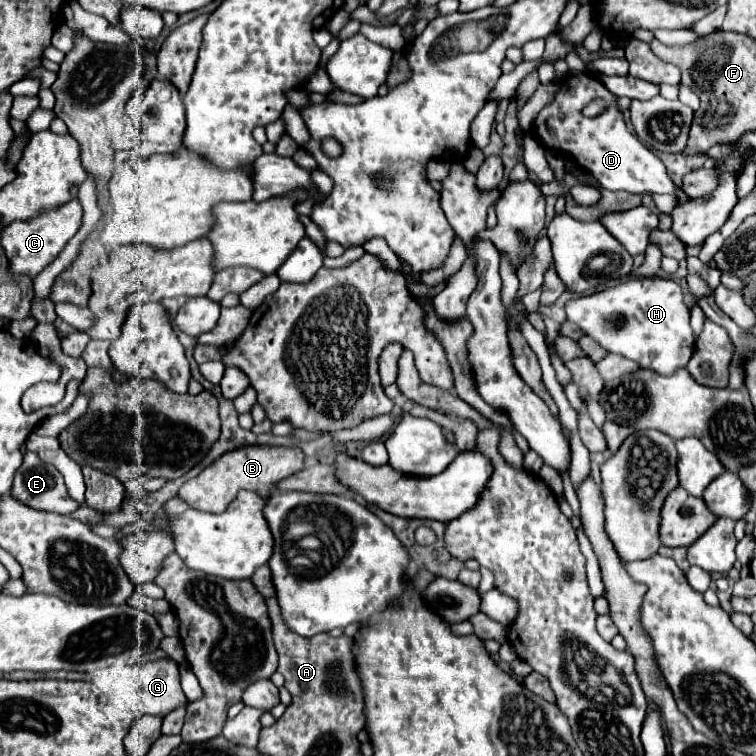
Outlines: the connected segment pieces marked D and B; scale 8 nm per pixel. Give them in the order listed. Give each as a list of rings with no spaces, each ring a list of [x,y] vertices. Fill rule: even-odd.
[[[569,73],[569,77],[563,77],[559,81],[559,91],[555,93],[553,101],[547,103],[535,117],[533,137],[545,149],[569,155],[581,169],[589,171],[607,191],[629,191],[635,195],[673,193],[681,203],[689,199],[671,181],[663,161],[653,151],[649,151],[635,135],[629,133],[623,119],[623,111],[617,105],[617,97],[611,91],[607,91],[607,87],[595,75]],[[595,97],[605,99],[611,107],[603,115],[589,119],[581,111]]]
[[[241,447],[237,451],[225,453],[215,463],[211,463],[201,475],[187,481],[177,497],[183,499],[191,509],[205,513],[221,513],[237,497],[239,491],[253,491],[263,499],[269,499],[277,491],[277,483],[285,477],[301,471],[305,465],[305,455],[299,449],[287,447]]]

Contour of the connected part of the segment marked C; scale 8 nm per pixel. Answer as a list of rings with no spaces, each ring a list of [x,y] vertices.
[[[79,199],[73,203],[65,203],[65,207],[53,207],[53,211],[45,211],[45,215],[37,215],[37,219],[29,219],[29,223],[9,223],[1,235],[1,245],[11,263],[11,273],[35,277],[41,273],[67,245],[67,241],[81,229],[83,223],[83,207]]]

